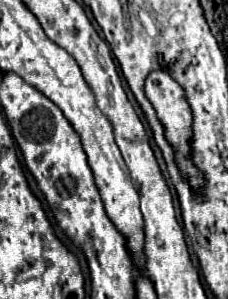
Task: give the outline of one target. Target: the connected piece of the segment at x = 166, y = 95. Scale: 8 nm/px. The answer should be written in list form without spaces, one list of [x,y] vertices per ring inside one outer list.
[[[152,71],[146,79],[146,85],[144,85],[144,93],[146,97],[150,99],[150,103],[154,105],[156,113],[158,113],[158,119],[162,121],[162,125],[166,127],[166,137],[168,141],[174,145],[174,151],[176,151],[176,159],[178,159],[178,165],[180,169],[188,175],[188,181],[190,185],[198,187],[202,185],[202,175],[196,171],[196,167],[188,161],[188,153],[190,153],[190,123],[192,123],[192,113],[190,113],[190,107],[186,103],[186,97],[184,97],[184,91],[182,87],[166,73],[166,71]]]

